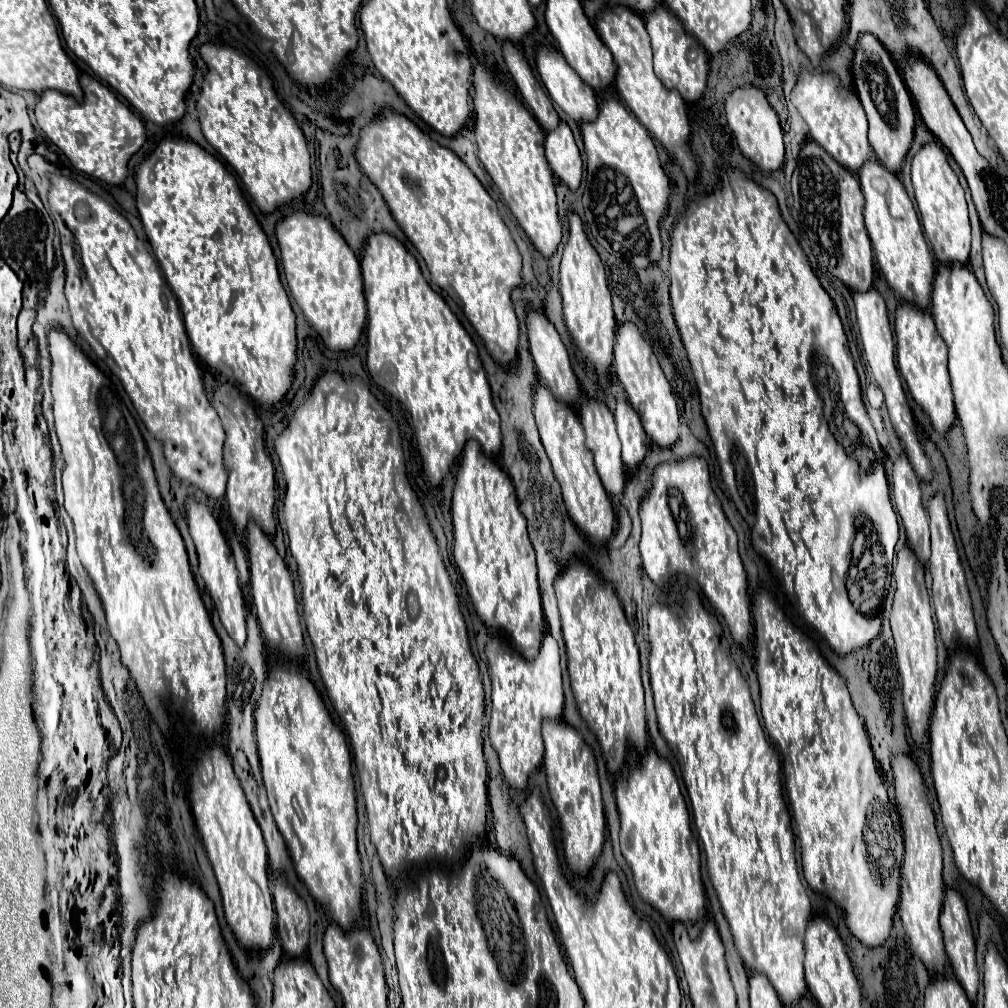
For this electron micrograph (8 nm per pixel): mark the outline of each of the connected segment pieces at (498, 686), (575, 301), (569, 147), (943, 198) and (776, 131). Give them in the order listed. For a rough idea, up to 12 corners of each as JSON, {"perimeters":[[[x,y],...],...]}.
{"perimeters":[[[491,638],[489,740],[523,790],[543,764],[543,718],[563,714],[559,646],[535,660]],[[569,210],[563,316],[605,386],[617,328],[607,274]],[[561,122],[547,132],[551,170],[577,190],[583,176],[581,152],[571,128]],[[943,148],[911,164],[915,200],[939,262],[967,262],[965,192]],[[755,86],[725,96],[727,122],[751,162],[779,170],[783,130]]]}

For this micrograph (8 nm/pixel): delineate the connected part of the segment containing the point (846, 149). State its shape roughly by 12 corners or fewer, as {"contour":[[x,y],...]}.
{"contour":[[803,70],[791,102],[809,136],[857,172],[871,158],[855,92]]}

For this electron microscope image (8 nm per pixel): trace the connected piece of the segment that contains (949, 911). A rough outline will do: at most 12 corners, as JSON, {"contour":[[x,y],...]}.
{"contour":[[945,888],[941,930],[955,976],[971,1002],[979,972],[963,896]]}

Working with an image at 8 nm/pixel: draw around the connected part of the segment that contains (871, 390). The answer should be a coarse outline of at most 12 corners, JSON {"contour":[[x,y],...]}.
{"contour":[[875,384],[867,388],[867,400],[879,410],[885,402],[883,392]]}

